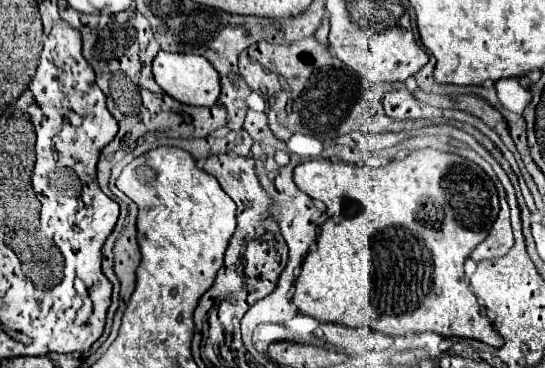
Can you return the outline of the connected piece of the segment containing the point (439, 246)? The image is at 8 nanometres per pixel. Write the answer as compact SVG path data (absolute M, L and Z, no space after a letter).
M434 148L414 150L406 158L392 160L380 168L316 158L294 168L294 182L302 188L302 192L310 198L322 200L328 208L328 220L322 224L316 250L304 258L300 276L294 282L292 302L300 312L320 322L362 326L388 336L400 336L406 332L436 332L446 338L474 338L494 348L504 344L476 296L468 290L464 278L464 260L488 236L488 230L500 212L496 186L478 164L458 154L446 154Z

